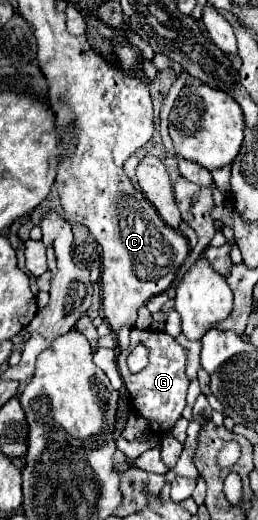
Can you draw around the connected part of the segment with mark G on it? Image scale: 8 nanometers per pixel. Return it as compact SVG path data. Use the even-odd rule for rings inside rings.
M133 328L131 344L125 352L121 352L117 356L117 364L119 364L121 378L125 382L125 388L129 392L131 404L149 422L149 430L155 432L155 434L169 432L175 426L175 422L181 418L183 410L185 410L185 396L187 396L187 388L189 388L189 378L185 374L187 348L177 344L175 338L169 336L167 332ZM139 344L143 344L149 350L149 366L145 370L141 370L139 374L131 374L125 360L131 354L131 350Z

